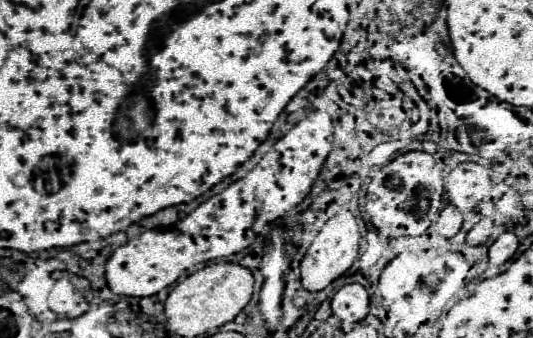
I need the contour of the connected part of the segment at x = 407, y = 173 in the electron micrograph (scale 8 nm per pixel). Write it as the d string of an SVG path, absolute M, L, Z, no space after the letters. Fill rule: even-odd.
M405 152L379 166L367 188L365 218L387 236L419 236L441 212L441 166L427 152Z

